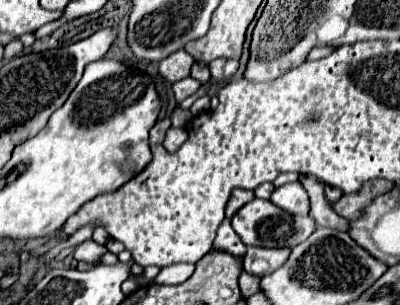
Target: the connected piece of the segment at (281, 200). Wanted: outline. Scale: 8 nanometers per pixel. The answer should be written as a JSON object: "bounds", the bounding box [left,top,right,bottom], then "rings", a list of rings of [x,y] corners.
{"bounds":[271,181,309,215],"rings":[[[299,181],[287,183],[279,189],[275,189],[271,195],[271,201],[277,207],[281,207],[283,211],[293,213],[293,215],[307,215],[309,213],[309,197],[307,197],[305,187]]]}

